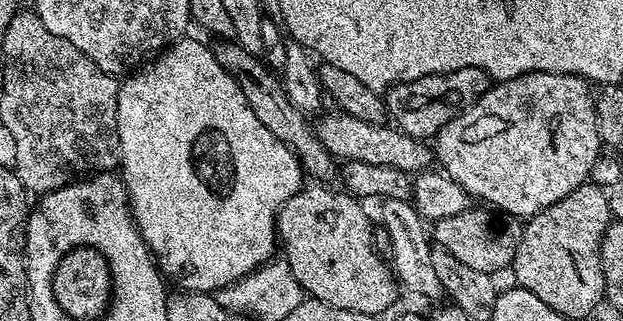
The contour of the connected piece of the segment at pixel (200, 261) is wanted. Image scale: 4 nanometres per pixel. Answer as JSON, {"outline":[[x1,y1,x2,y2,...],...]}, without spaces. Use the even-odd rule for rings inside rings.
{"outline":[[190,38,176,40,174,44,162,49,150,62,132,71,119,85,117,130,119,131,121,179,127,187,127,201,131,204,131,216,135,220,141,238,147,243,147,249,159,265,159,271,172,285,175,283,176,289,184,292,217,293,223,287,245,278,250,272,257,271,276,255,279,209,290,196,304,187,305,173,293,150,285,146,281,138,269,134,269,130,261,126,257,114,249,110,249,102,245,102,245,94,241,94,241,86,237,86,237,82,227,73,225,66,217,62,214,51,210,47,206,48,201,41,190,40]]}

